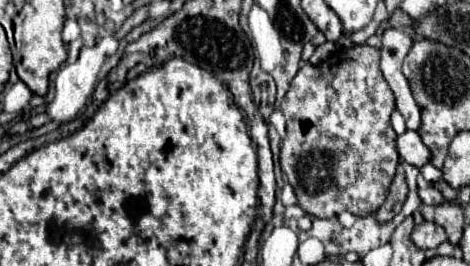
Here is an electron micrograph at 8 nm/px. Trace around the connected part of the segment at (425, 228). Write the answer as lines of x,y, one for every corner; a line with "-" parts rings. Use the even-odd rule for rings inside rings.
423,222
419,226
415,226
411,240
417,248
427,250
427,248
437,248
441,242
447,242
447,234
439,224
433,222

